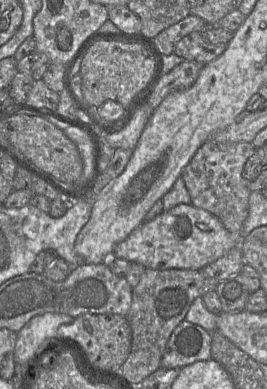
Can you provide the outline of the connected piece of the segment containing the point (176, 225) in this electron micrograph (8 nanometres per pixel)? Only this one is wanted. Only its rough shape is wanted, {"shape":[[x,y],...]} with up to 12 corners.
{"shape":[[178,204],[140,224],[113,257],[157,270],[201,270],[241,237]]}

